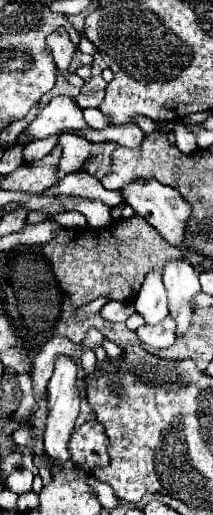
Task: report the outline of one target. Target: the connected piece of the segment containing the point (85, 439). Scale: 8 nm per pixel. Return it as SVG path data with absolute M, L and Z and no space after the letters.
M89 420L73 430L69 454L75 466L87 474L109 464L109 436L99 420Z

